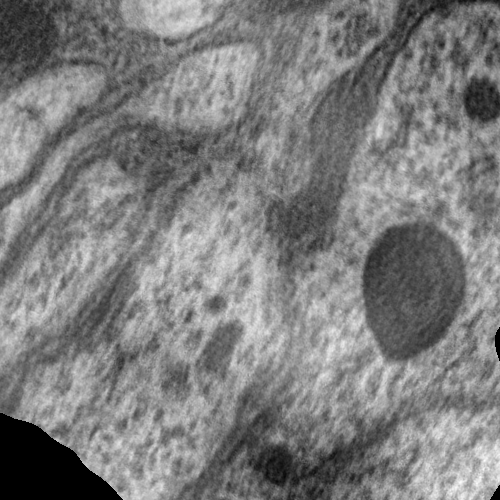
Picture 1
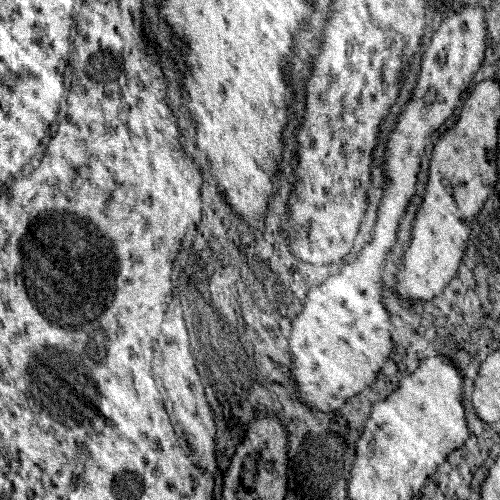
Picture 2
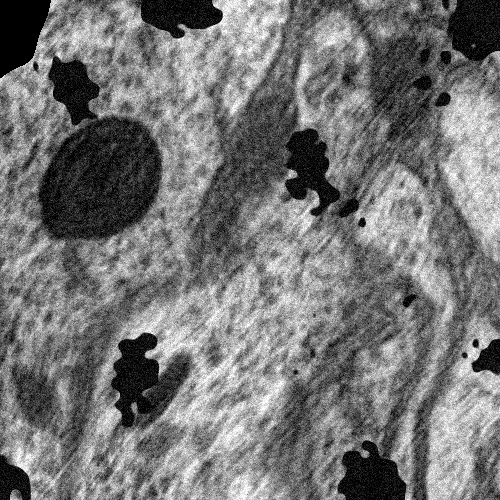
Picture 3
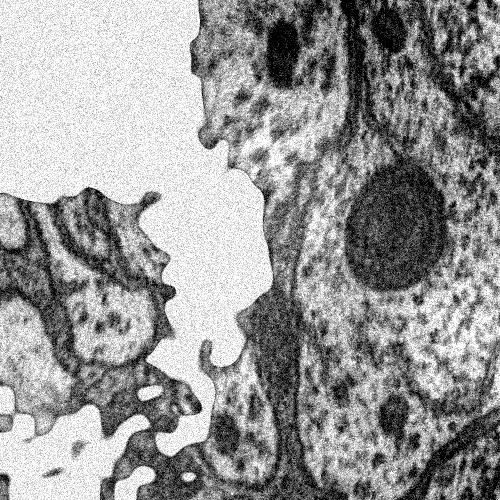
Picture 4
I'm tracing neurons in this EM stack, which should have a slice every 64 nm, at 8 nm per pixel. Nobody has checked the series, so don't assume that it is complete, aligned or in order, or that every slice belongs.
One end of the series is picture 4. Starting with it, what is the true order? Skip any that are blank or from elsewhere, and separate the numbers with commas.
4, 3, 1, 2

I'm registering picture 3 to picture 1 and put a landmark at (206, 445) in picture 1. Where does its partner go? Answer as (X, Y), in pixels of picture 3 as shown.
(95, 465)

